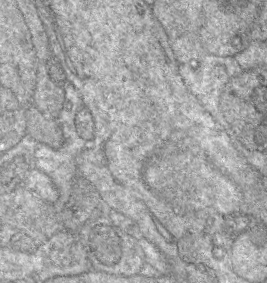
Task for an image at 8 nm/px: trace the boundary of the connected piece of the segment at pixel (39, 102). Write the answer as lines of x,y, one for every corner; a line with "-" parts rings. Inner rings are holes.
38,62
31,103
46,116
56,119
63,102
64,88
51,79
46,62

